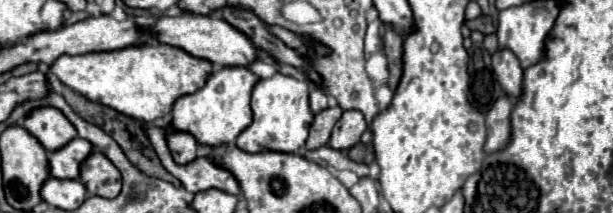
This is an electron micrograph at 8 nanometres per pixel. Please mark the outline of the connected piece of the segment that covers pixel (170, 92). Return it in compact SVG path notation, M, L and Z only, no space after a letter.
M140 44L112 52L90 52L84 56L60 56L52 72L72 90L92 102L110 106L142 122L154 122L170 114L170 104L184 94L200 90L212 74L212 64L194 58L176 46Z

